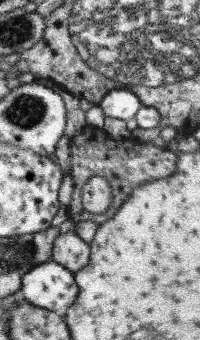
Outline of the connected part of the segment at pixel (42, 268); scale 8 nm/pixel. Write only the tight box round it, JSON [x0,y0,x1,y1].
[17,259,77,314]

